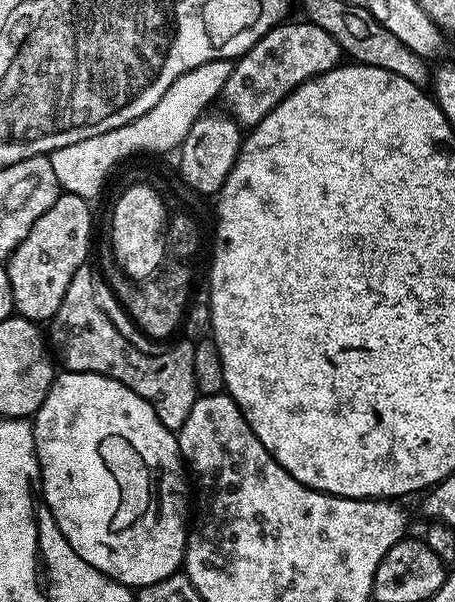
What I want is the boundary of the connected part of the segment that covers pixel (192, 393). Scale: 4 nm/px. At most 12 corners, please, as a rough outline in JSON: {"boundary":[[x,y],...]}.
{"boundary":[[74,273],[50,343],[67,370],[126,385],[178,433],[193,340],[153,341],[103,274]]}

